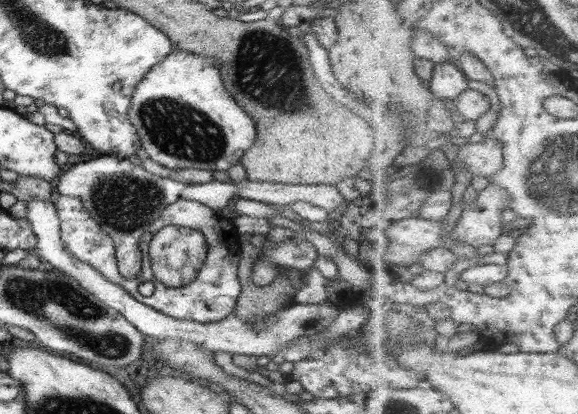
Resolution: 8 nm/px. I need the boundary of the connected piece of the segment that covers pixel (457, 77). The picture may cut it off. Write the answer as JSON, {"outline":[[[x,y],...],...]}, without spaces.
{"outline":[[[455,61],[437,64],[434,78],[429,83],[434,96],[449,98],[453,103],[469,90],[470,77]]]}

